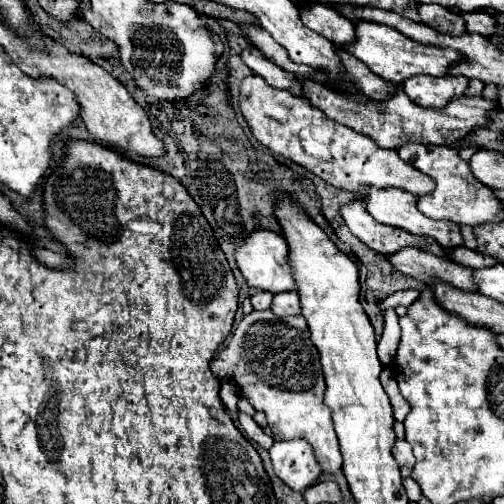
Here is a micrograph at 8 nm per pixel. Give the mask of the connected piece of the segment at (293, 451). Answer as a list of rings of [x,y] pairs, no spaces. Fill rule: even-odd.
[[[303,438],[273,442],[269,454],[275,474],[297,492],[315,484],[321,476],[321,466],[313,456],[313,448]]]

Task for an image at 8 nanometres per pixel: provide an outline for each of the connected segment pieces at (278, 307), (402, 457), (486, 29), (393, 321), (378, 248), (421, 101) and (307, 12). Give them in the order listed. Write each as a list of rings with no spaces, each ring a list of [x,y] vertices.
[[[281,292],[281,294],[275,294],[273,296],[273,302],[271,302],[271,312],[275,316],[279,316],[279,318],[299,314],[301,308],[299,308],[299,296],[297,296],[297,292]]]
[[[397,440],[397,444],[393,444],[393,458],[397,460],[397,464],[401,468],[401,476],[407,478],[413,470],[413,464],[415,464],[411,444],[407,440]]]
[[[467,12],[461,14],[465,18],[465,26],[469,34],[481,34],[481,36],[493,36],[495,32],[495,18],[487,12]]]
[[[385,310],[385,330],[377,344],[379,348],[379,360],[383,366],[393,366],[397,346],[399,346],[399,322],[395,310]]]
[[[355,200],[347,206],[343,206],[341,216],[343,216],[345,224],[349,226],[351,234],[357,236],[363,244],[367,244],[373,252],[377,252],[381,256],[389,256],[391,252],[399,252],[401,248],[407,248],[407,246],[443,256],[443,248],[433,238],[415,236],[401,228],[393,228],[393,226],[387,226],[387,224],[381,224],[381,222],[369,218],[369,214],[365,212],[363,200]]]
[[[413,76],[405,80],[403,90],[421,108],[443,108],[445,104],[449,104],[449,100],[463,96],[467,84],[469,80],[465,80],[463,76]]]
[[[313,4],[313,6],[301,8],[299,14],[307,28],[311,28],[313,32],[331,40],[337,48],[341,48],[341,44],[349,44],[349,40],[353,40],[355,24],[349,18],[337,14],[337,10],[333,10],[333,8],[327,8],[323,4]]]

